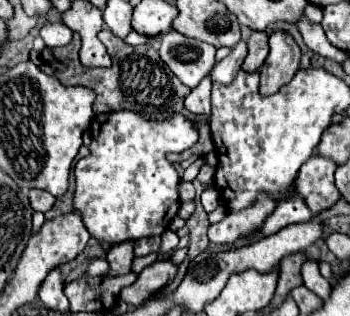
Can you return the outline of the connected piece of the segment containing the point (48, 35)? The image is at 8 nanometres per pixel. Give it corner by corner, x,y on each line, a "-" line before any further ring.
47,21
41,27
41,37
43,37
45,45
53,49
53,47
67,45
71,41
71,37
73,37
73,31
67,25
63,25
63,23
49,23

